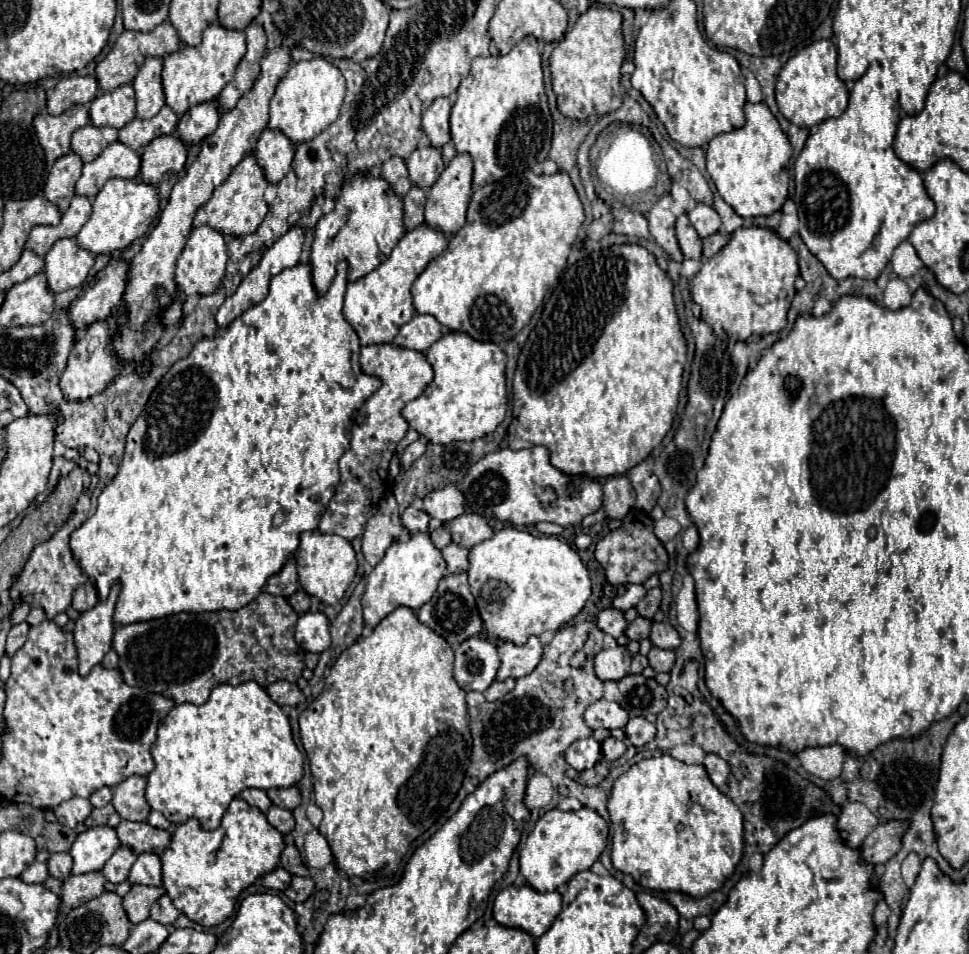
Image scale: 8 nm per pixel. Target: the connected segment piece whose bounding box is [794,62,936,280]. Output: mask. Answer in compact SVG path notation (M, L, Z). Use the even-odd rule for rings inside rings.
M872 62L862 78L854 82L850 90L848 108L838 118L828 118L818 124L818 128L808 136L804 150L794 164L794 202L800 218L800 236L808 250L826 266L826 270L836 278L878 278L884 266L890 262L894 248L908 238L912 228L922 220L932 218L936 206L924 188L922 174L910 164L902 162L894 148L894 134L900 120L898 92L884 88L882 66Z

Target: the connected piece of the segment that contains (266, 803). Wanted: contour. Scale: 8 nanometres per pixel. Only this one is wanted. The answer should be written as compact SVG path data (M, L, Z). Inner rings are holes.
M246 788L246 790L240 794L240 798L244 798L250 806L260 808L262 812L268 812L268 808L272 806L272 802L270 802L270 798L266 796L266 792L264 792L264 790L258 790L258 788Z

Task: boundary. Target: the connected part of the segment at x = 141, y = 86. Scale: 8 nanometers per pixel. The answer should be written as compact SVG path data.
M148 58L134 82L132 88L136 92L136 118L152 118L164 106L162 92L162 58Z

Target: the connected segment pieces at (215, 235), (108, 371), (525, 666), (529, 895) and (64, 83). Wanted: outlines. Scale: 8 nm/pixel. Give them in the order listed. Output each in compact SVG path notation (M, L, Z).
M198 226L190 232L186 246L176 262L176 274L174 282L180 292L184 294L214 294L218 290L220 280L224 278L224 268L226 268L226 242L224 236L210 226Z
M124 314L110 316L106 320L94 322L76 332L76 344L72 346L64 372L60 374L60 390L64 390L64 398L68 398L70 402L86 400L86 398L102 392L114 380L114 376L124 366L124 362L120 358L116 358L116 354L112 352L112 338L118 334L118 326L122 322L126 322Z
M530 636L528 642L522 646L516 646L512 642L502 642L498 646L498 652L500 652L500 668L496 680L522 678L538 666L542 658L542 644L538 636Z
M532 886L504 888L494 900L494 918L504 926L518 926L540 938L562 910L560 892L538 892Z
M66 76L48 98L48 114L62 114L70 104L88 104L98 96L98 82L94 76Z

